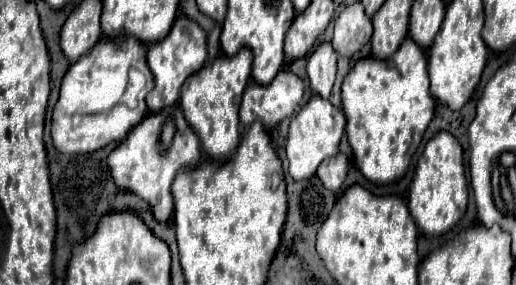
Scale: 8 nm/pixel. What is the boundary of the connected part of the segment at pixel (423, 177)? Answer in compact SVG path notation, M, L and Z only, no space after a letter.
M437 132L417 160L415 176L409 186L409 210L417 228L425 236L435 236L451 230L467 210L467 178L463 168L463 148L449 132Z

